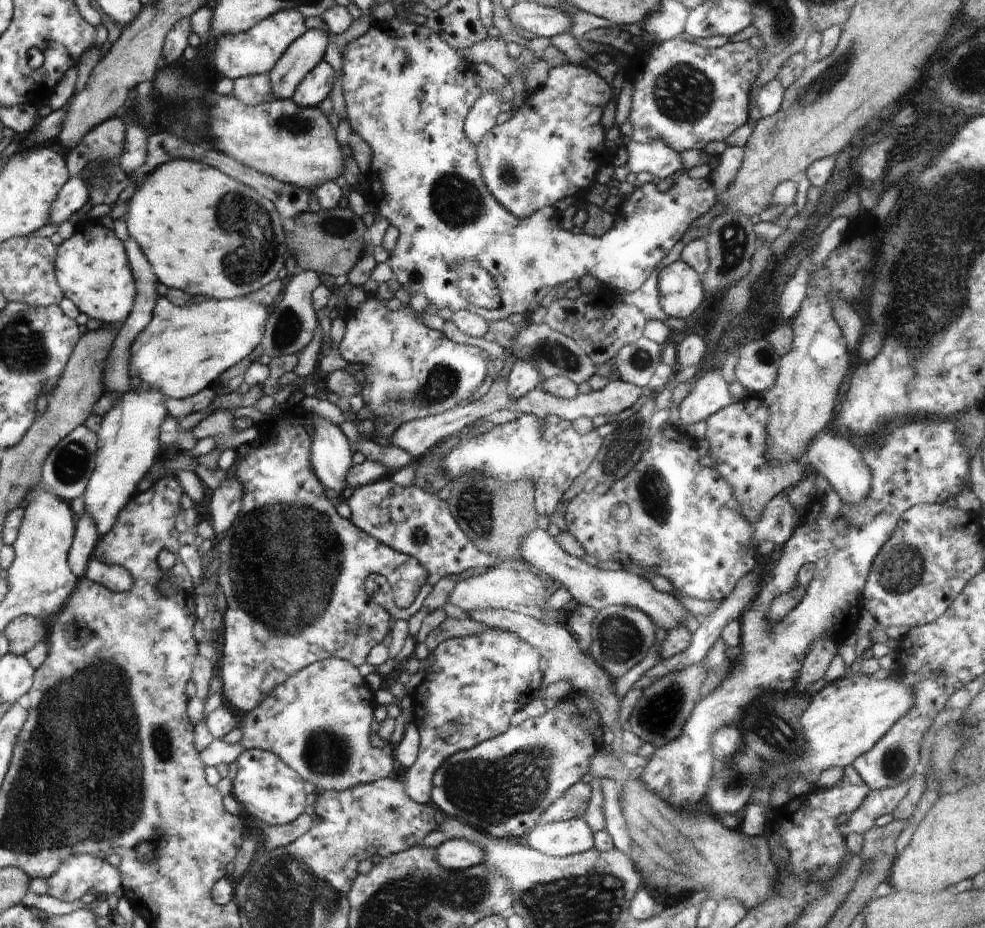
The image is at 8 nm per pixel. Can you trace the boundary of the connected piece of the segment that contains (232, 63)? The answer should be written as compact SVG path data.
M283 10L257 22L250 30L218 38L212 62L215 72L232 80L269 73L296 38L307 33L304 19L296 10Z

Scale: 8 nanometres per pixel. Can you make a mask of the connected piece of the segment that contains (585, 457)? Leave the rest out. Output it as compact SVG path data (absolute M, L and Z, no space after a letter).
M523 414L510 422L494 425L489 432L464 438L458 448L444 454L440 466L450 478L460 478L472 470L482 470L482 474L506 485L528 482L533 486L537 514L547 517L550 522L563 494L596 458L602 441L596 428L581 435L574 423L564 418L551 414L543 417Z

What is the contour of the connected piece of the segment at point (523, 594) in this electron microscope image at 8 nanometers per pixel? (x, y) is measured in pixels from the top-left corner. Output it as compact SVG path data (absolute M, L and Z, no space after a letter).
M508 563L490 567L487 572L460 580L454 585L448 602L452 606L462 608L466 614L486 608L508 609L535 618L541 622L542 611L548 607L550 596L546 596L549 580L542 578L530 570L514 570Z

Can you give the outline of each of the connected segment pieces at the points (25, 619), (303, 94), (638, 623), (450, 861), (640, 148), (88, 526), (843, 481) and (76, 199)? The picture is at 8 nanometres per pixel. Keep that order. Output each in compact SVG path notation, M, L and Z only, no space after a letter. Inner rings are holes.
M30 616L13 617L4 629L8 638L9 651L23 655L32 650L38 642L44 642L46 634L42 619Z
M323 60L310 74L304 77L291 99L302 108L320 106L324 102L324 98L330 96L335 77L332 65Z
M624 605L607 606L599 610L592 621L592 642L588 654L612 680L615 680L646 658L646 654L654 646L656 628L654 621L637 608Z
M448 839L435 850L436 862L448 870L464 870L484 862L484 850L470 840Z
M660 138L640 144L630 139L625 140L627 147L627 164L630 172L650 172L655 178L673 177L675 172L683 169L680 153L665 145Z
M84 513L79 520L74 544L71 545L68 562L76 575L84 577L88 563L93 557L94 546L98 542L100 535L94 526L94 520L90 514Z
M830 426L828 432L820 430L820 434L816 434L816 438L810 442L808 450L805 454L805 463L812 464L812 468L816 470L817 474L824 476L830 483L832 490L836 494L842 496L842 500L850 502L852 506L860 504L864 498L866 498L868 492L870 492L870 468L867 464L864 464L864 458L862 458L862 452L858 448L854 448L848 438L842 438L838 434L832 434L830 432Z
M72 176L72 180L63 186L58 200L55 201L54 208L51 209L49 224L62 224L62 222L69 220L74 212L78 212L88 202L88 196L92 192L87 185L88 183L83 176Z

